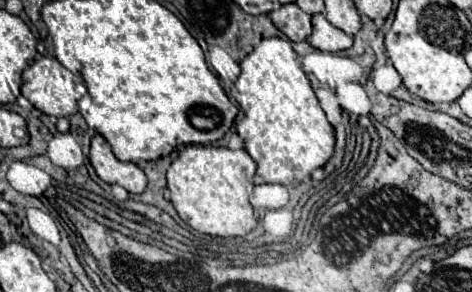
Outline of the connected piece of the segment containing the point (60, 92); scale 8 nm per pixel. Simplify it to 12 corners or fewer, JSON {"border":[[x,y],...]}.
{"border":[[55,57],[23,73],[21,95],[51,117],[71,117],[87,92]]}

